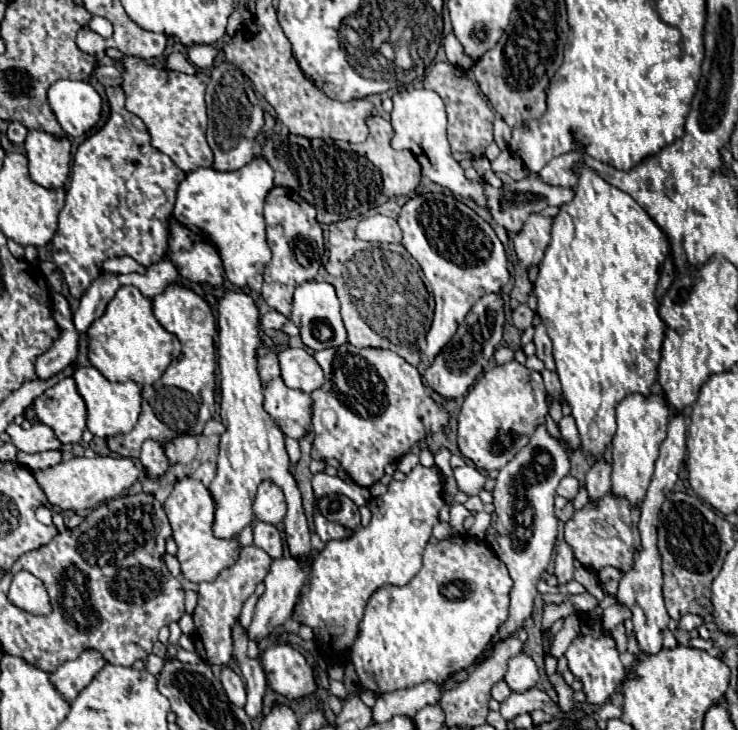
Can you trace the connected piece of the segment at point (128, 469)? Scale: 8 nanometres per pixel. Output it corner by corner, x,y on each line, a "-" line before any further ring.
95,456
95,458
71,458
47,470
35,472
37,482
45,488
51,504
57,504
61,510
83,510
95,508
101,502
107,502
115,496
125,494
141,476
141,470
131,458
123,456

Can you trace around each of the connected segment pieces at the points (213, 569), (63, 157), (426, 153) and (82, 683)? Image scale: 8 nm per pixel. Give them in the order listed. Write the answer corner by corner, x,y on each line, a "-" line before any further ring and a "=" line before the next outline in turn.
195,478
179,480
163,506
167,512
169,524
173,528
173,540
179,548
177,560
181,564
181,572
189,582
213,582
225,568
231,568
235,564
241,552
239,538
235,536
235,538
223,540
213,534
215,500
203,482
=
29,130
25,138
29,174
45,188
61,188
69,176
71,140
43,130
=
401,90
393,94
393,112
391,112
391,124
395,128
395,140
393,148
411,150
417,156
417,162
421,164
423,176
433,180
435,184
443,186
445,190
461,196
471,198
477,206
487,208
487,196
483,182
467,180
463,174
463,168
449,152
449,142
445,136
447,128
447,116
445,116
445,104
433,90
=
85,650
75,660
61,664
51,676
57,690
71,704
77,694
97,676
97,672
107,664
105,656
97,650

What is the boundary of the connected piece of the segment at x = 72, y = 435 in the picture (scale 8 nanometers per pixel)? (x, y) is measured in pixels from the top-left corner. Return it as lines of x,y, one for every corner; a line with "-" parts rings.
65,378
45,390
37,398
35,414
43,424
55,430
61,444
81,442
81,434
87,428
87,408
73,378

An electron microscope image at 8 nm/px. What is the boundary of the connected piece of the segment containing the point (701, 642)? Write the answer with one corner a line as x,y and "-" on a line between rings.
694,638
690,640
689,645
693,648
704,650
708,652
711,656
715,656
715,657
719,656
719,652
717,648
715,648
712,640

